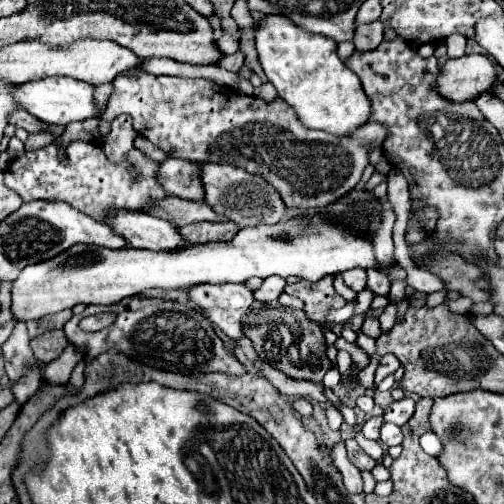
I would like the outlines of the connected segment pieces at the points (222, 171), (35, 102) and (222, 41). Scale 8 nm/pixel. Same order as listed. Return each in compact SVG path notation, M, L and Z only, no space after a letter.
M203 164L201 180L205 186L205 202L221 216L233 220L239 228L257 226L257 224L277 224L285 216L285 204L277 190L265 184L261 176L249 174L231 164Z
M41 78L41 80L31 80L13 88L13 100L17 102L19 108L27 110L33 118L45 124L67 126L71 122L79 122L79 120L87 120L95 116L97 106L93 100L93 92L95 92L95 86L75 78Z
M241 32L237 34L223 34L219 40L217 40L217 46L223 54L235 54L237 48L239 48L239 38L241 38Z

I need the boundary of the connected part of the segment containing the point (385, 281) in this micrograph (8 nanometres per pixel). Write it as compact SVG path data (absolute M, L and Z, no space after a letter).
M369 270L367 272L369 280L367 280L367 288L373 292L373 296L387 296L389 294L389 278L385 278L385 274Z

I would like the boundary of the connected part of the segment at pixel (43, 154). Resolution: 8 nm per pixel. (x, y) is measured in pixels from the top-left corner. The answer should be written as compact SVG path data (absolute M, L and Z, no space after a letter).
M93 140L71 142L67 146L67 164L57 160L57 150L57 142L51 142L41 150L25 152L23 156L13 158L5 170L5 186L15 190L23 202L61 200L97 222L107 222L109 214L117 210L143 212L147 206L151 206L151 202L169 196L157 182L159 162L147 158L137 148L133 148L121 164L113 164L105 156L103 148Z

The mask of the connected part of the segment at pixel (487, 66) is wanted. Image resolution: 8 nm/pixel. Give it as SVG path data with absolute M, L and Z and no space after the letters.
M467 54L455 60L447 60L441 66L433 90L451 102L467 102L477 94L487 92L495 84L495 64L489 56Z

